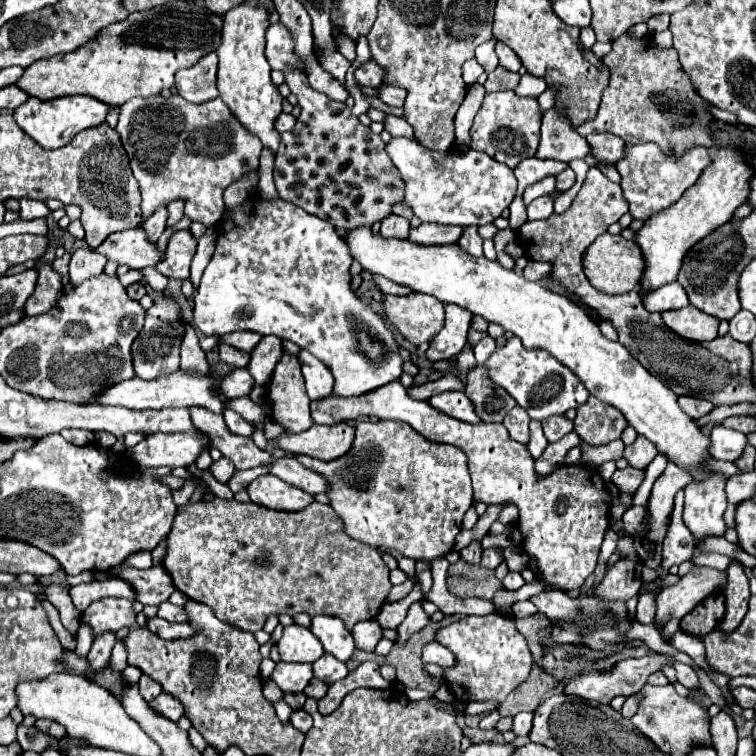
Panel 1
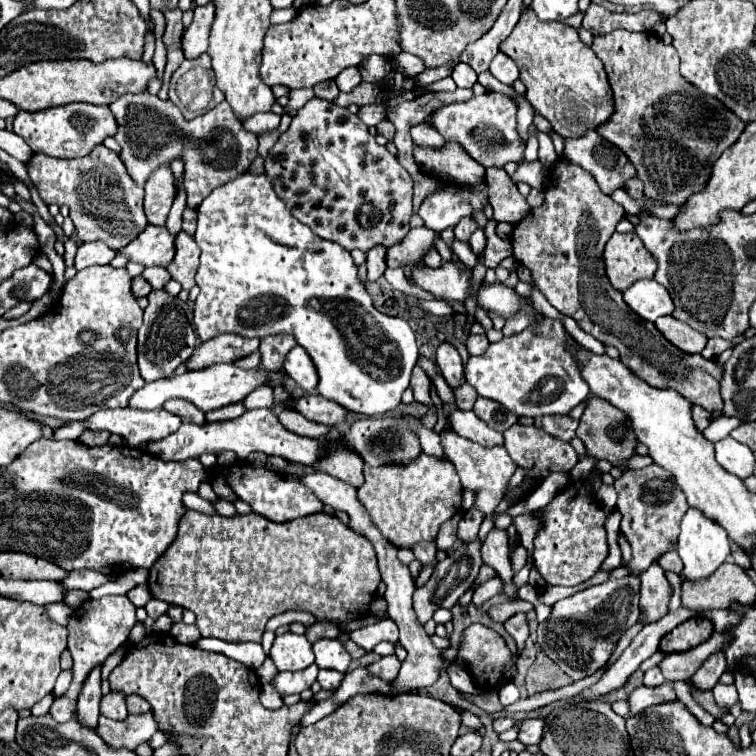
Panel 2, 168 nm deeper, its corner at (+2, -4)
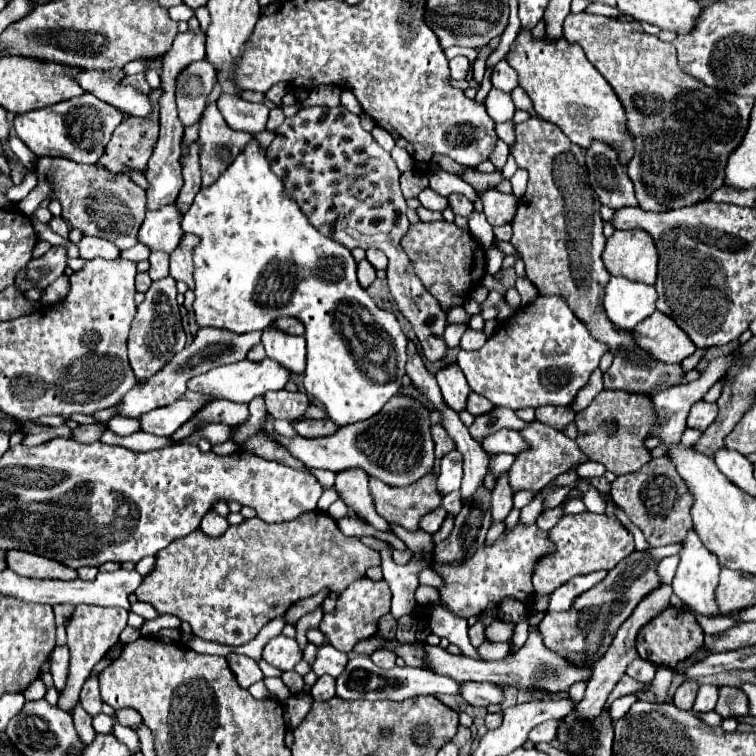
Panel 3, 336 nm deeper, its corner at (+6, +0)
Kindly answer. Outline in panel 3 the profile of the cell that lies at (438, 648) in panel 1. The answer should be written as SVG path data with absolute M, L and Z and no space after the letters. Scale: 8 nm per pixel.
M463 683L461 697L473 707L487 707L495 703L503 703L503 687L493 683Z

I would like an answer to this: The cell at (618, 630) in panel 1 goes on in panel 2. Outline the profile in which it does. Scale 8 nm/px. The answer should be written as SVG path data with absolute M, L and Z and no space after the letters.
M623 577L587 587L557 601L545 623L537 627L537 643L571 679L583 679L601 669L621 635L639 619L639 579Z

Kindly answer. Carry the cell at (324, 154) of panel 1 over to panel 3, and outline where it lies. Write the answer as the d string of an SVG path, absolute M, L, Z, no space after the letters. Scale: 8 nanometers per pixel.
M343 105L333 107L333 109L327 109L327 107L299 109L295 117L287 117L277 127L275 139L267 149L267 157L269 157L269 165L271 165L273 173L277 173L277 177L283 179L285 191L297 201L297 205L301 207L301 211L307 215L309 223L313 223L313 227L317 231L321 231L323 235L329 235L331 239L337 239L347 249L377 247L389 257L387 281L389 281L391 295L393 295L399 311L403 313L403 317L411 323L411 327L419 339L423 357L429 363L443 359L445 349L447 349L447 345L443 341L443 329L447 327L447 315L441 311L439 303L431 297L431 293L419 283L417 275L409 267L411 263L409 263L403 247L399 245L401 237L409 229L409 221L405 217L407 203L399 189L401 173L399 173L395 161L391 159L391 155L375 143L371 133L367 133L361 127L359 117L349 113Z

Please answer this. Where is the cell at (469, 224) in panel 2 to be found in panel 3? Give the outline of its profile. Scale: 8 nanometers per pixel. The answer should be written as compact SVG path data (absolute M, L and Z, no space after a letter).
M453 193L453 195L449 195L447 199L449 199L449 205L451 205L451 209L453 209L455 215L461 215L461 217L465 217L465 219L471 215L471 211L473 211L473 203L471 203L465 195Z

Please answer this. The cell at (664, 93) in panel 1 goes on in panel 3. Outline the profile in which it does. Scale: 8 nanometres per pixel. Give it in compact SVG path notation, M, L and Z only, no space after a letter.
M571 13L565 19L563 25L563 37L567 39L567 43L577 43L583 47L587 59L593 63L593 67L597 67L597 71L607 79L607 83L613 87L613 91L617 93L617 97L621 99L625 111L627 111L627 129L631 133L631 137L635 137L635 157L631 159L629 167L627 167L627 175L635 187L635 197L639 201L639 207L643 211L653 211L653 213L661 213L661 211L669 211L669 209L679 209L685 205L695 205L699 201L707 201L711 197L711 193L719 187L725 185L725 163L727 163L727 155L735 151L737 143L741 143L741 139L745 137L745 127L749 127L749 115L753 109L755 99L753 97L741 97L741 95L733 95L727 91L719 91L713 87L707 87L705 83L701 83L699 79L687 75L681 71L681 67L677 65L677 55L675 55L675 47L673 43L663 43L659 41L655 35L647 35L641 27L639 21L621 21L621 19L609 19L609 17L599 17L599 15L589 15L589 13Z

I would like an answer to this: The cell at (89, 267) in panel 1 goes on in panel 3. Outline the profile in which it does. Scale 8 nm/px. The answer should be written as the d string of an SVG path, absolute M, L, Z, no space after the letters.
M85 235L79 243L79 253L81 253L81 259L89 261L89 259L95 259L95 257L101 257L101 259L117 259L119 257L119 249L107 241L107 239L101 239L101 237L91 237L91 235Z

